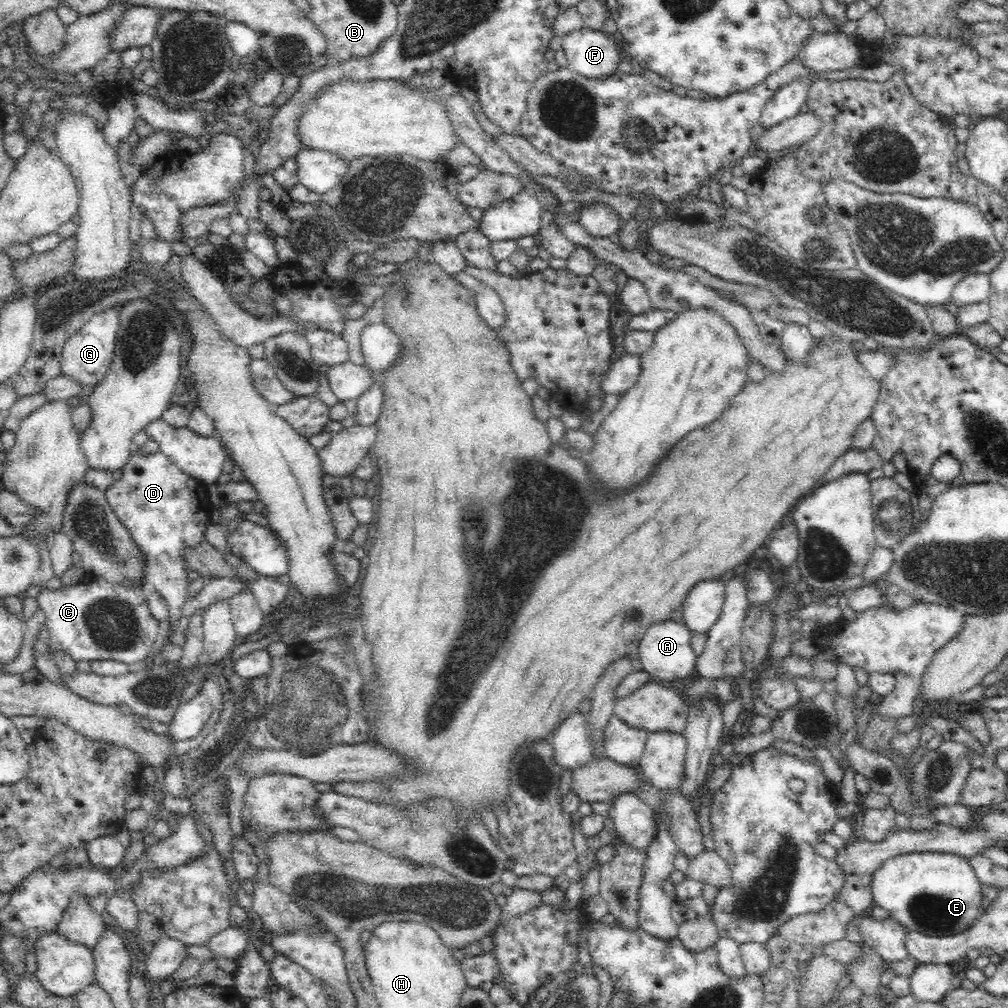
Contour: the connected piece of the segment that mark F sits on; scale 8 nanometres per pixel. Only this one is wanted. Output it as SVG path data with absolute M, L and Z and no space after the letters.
M582 27L580 30L565 34L561 46L567 56L568 67L586 78L606 78L618 71L620 43L601 30Z

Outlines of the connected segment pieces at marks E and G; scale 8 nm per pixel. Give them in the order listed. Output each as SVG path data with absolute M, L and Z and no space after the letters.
M922 852L902 854L886 860L872 878L874 906L890 910L891 918L912 932L926 936L954 936L966 932L982 914L984 885L976 876L970 860L949 853Z
M117 307L102 310L82 326L74 336L65 342L62 354L62 374L82 386L98 385L108 374L115 352L115 342L119 328Z

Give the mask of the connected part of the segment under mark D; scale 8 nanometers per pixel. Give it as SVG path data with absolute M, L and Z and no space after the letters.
M133 447L130 460L121 471L122 478L104 490L105 497L132 541L146 553L143 582L156 589L167 603L168 620L163 624L173 634L183 616L182 606L189 599L190 570L183 550L206 541L206 528L216 508L207 498L206 485L185 474L162 452L139 454L138 448Z

